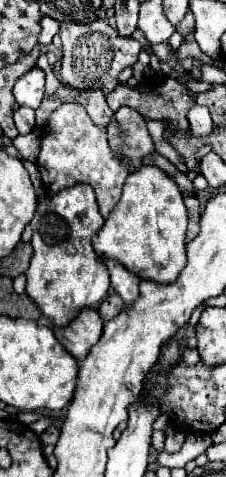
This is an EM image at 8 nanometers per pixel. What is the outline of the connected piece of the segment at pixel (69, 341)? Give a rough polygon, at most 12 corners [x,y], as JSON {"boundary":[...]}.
{"boundary":[[83,309],[67,327],[59,343],[81,363],[101,339],[97,309]]}

